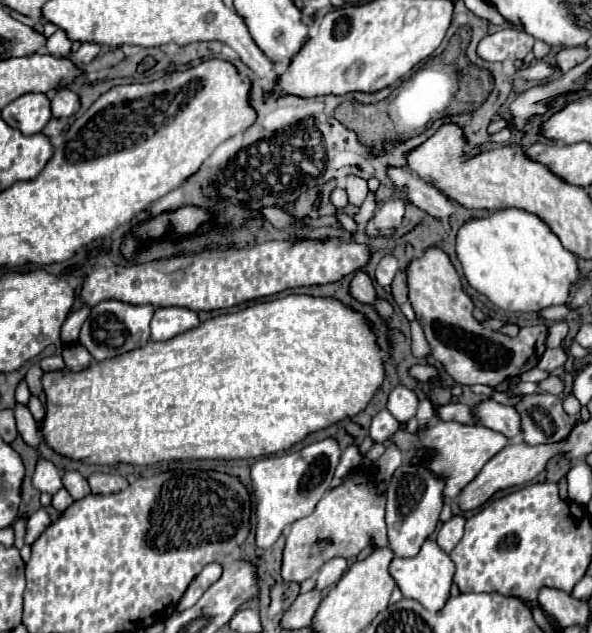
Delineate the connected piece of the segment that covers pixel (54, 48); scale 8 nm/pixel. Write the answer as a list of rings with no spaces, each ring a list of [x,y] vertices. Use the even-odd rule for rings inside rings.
[[[57,30],[45,44],[47,52],[57,56],[57,58],[67,58],[71,52],[71,42],[67,42],[67,34],[63,34],[63,30]]]

